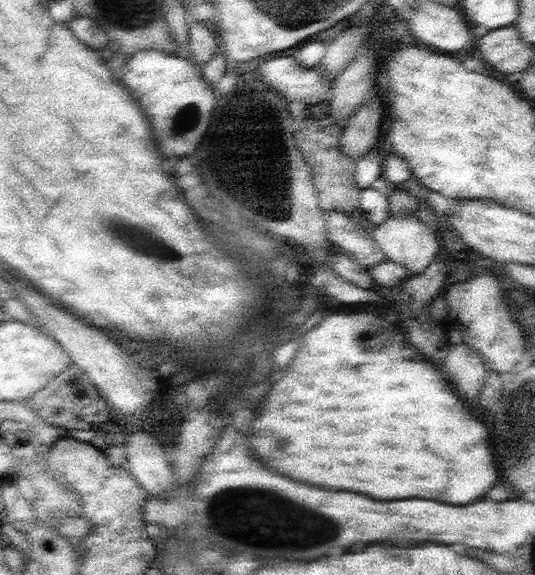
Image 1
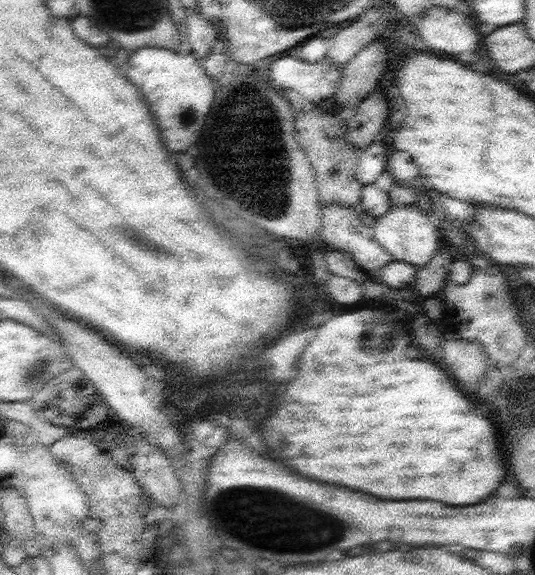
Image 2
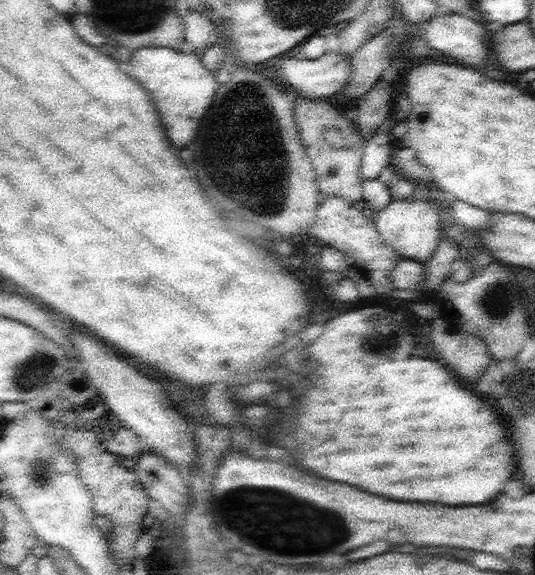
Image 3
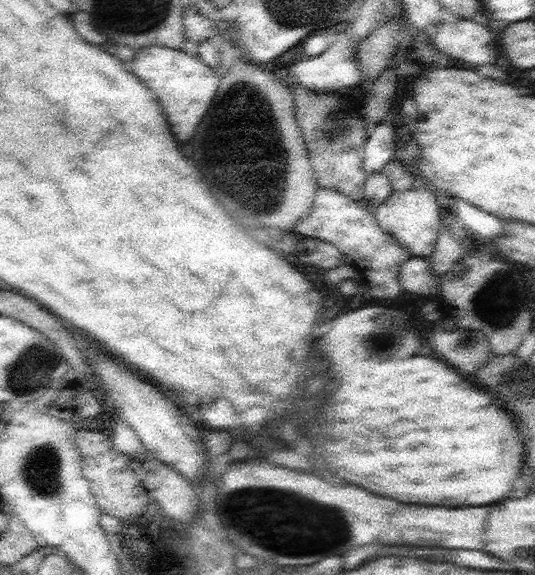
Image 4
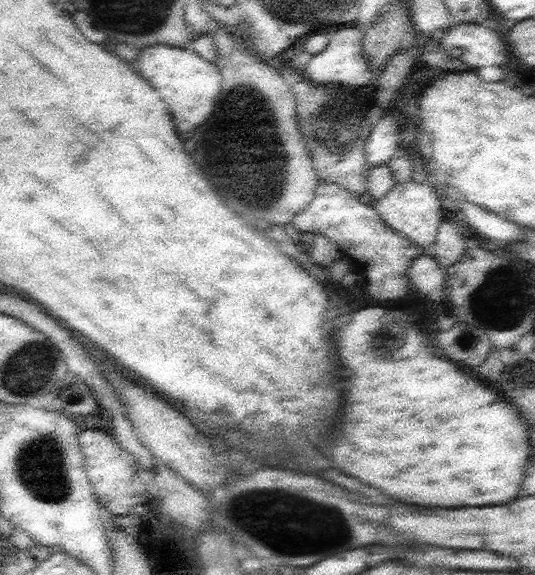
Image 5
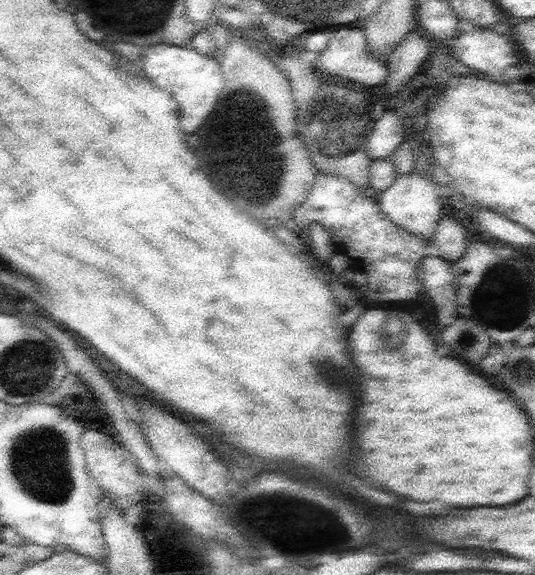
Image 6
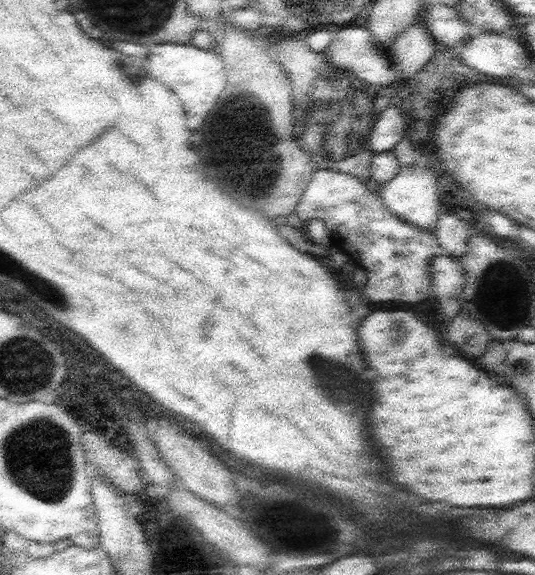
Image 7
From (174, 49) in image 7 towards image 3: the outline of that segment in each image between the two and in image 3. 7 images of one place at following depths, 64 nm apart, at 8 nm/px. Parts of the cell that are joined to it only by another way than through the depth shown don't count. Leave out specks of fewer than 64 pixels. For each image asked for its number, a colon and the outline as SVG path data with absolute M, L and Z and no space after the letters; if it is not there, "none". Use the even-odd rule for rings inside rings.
3: M141 48L131 56L127 70L147 92L151 92L171 146L177 150L187 146L193 140L205 112L211 108L211 100L219 88L215 74L207 70L201 64L201 58L197 58L191 50L175 52L171 48Z
4: M151 46L139 50L129 66L155 92L155 98L159 100L159 104L167 114L167 122L171 126L171 132L175 134L175 140L179 144L189 142L197 124L203 122L203 118L207 116L213 104L211 100L219 90L221 78L217 76L217 72L207 68L207 64L203 64L199 54L193 52L191 48L173 50L163 46Z
5: M155 44L155 46L143 48L135 58L135 64L141 76L149 80L153 88L159 90L159 96L169 106L181 140L189 138L195 132L195 128L203 124L209 114L213 114L213 104L223 86L219 62L211 64L203 60L201 56L197 56L197 52L191 46L181 50L181 48L171 48L167 44Z
6: M155 44L143 54L143 58L139 58L139 64L143 66L145 76L151 78L155 86L163 88L179 106L185 134L193 134L205 122L205 118L213 112L221 90L225 88L225 78L221 72L221 56L219 54L203 56L195 52L191 44L187 46Z

